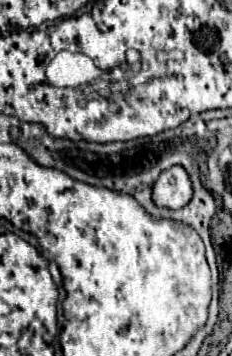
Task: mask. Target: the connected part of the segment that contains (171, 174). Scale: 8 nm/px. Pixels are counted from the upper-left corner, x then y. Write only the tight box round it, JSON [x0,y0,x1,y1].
[152,167,192,209]

